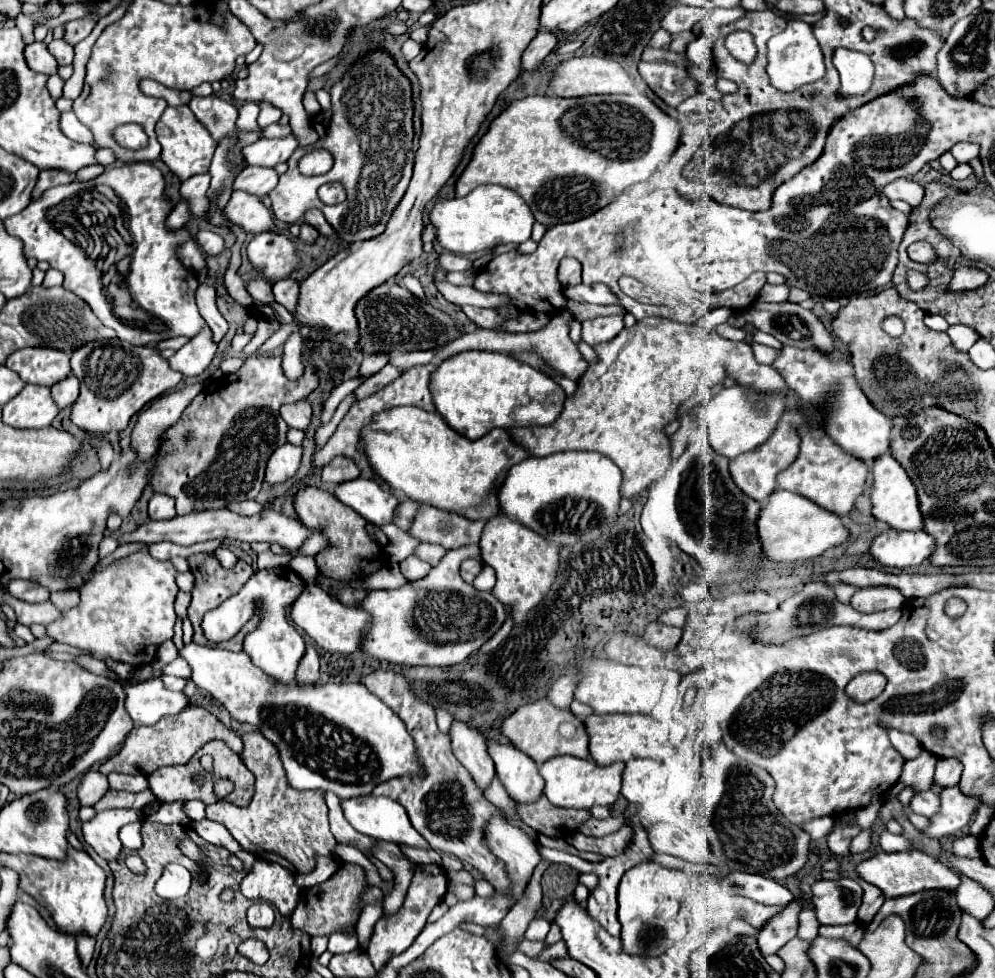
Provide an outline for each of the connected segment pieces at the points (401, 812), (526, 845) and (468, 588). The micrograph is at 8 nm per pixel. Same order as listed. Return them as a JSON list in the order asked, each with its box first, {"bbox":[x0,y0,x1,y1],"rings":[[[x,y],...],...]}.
[{"bbox":[343,796,431,848],"rings":[[[359,796],[359,798],[349,798],[349,800],[343,800],[343,810],[345,810],[345,816],[347,820],[351,822],[353,828],[357,828],[359,832],[371,836],[371,838],[377,838],[377,840],[385,840],[385,842],[393,842],[393,844],[399,844],[399,846],[413,846],[413,848],[429,848],[431,846],[425,842],[425,838],[413,828],[413,824],[409,822],[409,816],[405,812],[405,808],[399,804],[399,802],[393,802],[385,796]]]},{"bbox":[487,818,539,892],"rings":[[[491,818],[487,826],[487,844],[493,854],[507,864],[507,872],[515,882],[513,890],[521,892],[523,884],[533,874],[533,868],[539,864],[537,844],[533,844],[527,834],[513,828],[503,818]]]},{"bbox":[363,544,507,666],"rings":[[[479,544],[449,550],[429,576],[397,590],[373,590],[363,608],[371,614],[363,652],[385,662],[407,666],[453,666],[479,650],[507,620],[505,606],[491,594],[467,584],[453,568],[457,556],[479,556]]]}]

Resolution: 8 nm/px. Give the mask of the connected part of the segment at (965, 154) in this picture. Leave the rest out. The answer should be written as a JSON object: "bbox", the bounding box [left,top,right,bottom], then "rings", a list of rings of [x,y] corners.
{"bbox":[951,142,979,162],"rings":[[[961,142],[951,148],[951,154],[955,156],[957,162],[969,162],[971,158],[979,156],[979,146],[973,142]]]}

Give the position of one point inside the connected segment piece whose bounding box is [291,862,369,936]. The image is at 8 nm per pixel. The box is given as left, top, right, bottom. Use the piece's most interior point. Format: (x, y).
(338, 907)

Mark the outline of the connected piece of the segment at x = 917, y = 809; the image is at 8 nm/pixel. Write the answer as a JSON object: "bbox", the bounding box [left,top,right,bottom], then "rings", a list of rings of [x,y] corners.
{"bbox":[909,790,939,818],"rings":[[[933,790],[915,792],[913,798],[911,798],[909,808],[911,808],[915,814],[921,814],[921,816],[931,818],[931,816],[939,810],[939,796],[937,796]]]}

